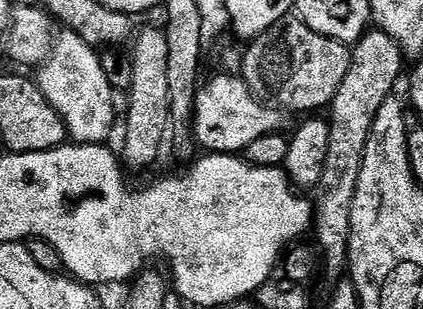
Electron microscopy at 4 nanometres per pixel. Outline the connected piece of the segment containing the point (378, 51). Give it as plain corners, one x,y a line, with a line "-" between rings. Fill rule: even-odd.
375,27
354,42
351,49
349,75
345,75
337,95
329,106
329,155
325,155
325,171
313,197
314,244
321,254
322,264
331,273
344,272
349,261
347,241
351,238
351,212
357,191
357,179
361,179
361,163
365,159
365,147
381,103
396,92
395,84
403,73
405,58
401,47
390,35

